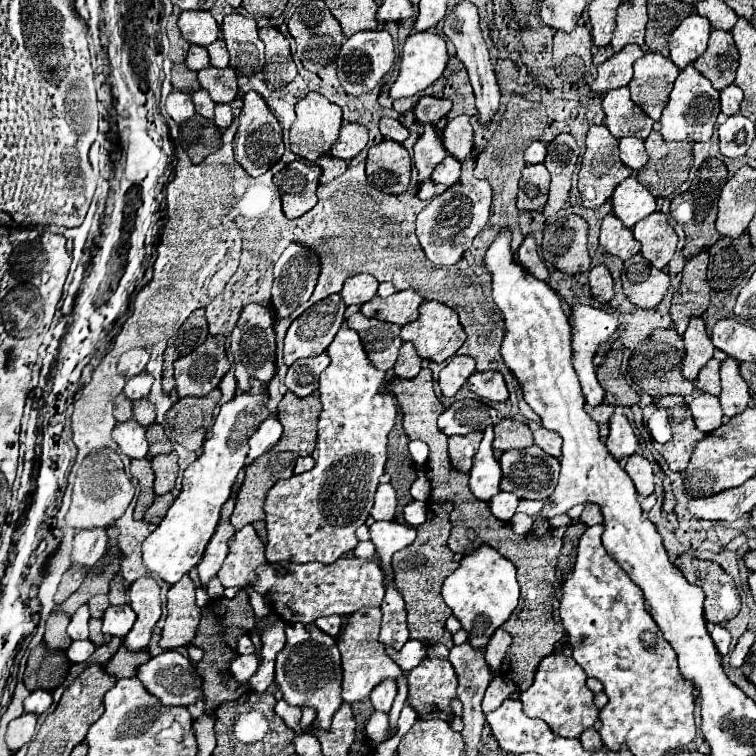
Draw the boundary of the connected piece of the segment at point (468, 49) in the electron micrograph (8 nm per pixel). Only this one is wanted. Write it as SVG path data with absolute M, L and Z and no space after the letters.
M459 1L455 3L455 7L445 15L445 21L443 21L443 33L449 37L449 41L455 45L457 49L457 57L463 61L467 73L469 73L469 79L471 79L471 85L473 85L473 91L475 91L475 107L477 107L477 117L479 117L479 123L481 125L489 125L499 109L499 99L501 99L501 89L495 81L495 71L493 71L493 65L489 61L489 51L487 51L487 45L485 45L485 39L481 35L481 29L479 29L479 13L477 13L477 7L469 1Z

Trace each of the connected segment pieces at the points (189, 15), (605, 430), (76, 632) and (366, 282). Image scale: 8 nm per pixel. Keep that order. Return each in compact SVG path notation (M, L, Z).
M181 11L179 29L189 43L201 47L219 39L219 25L209 11Z
M599 405L599 407L595 407L593 411L591 411L591 417L599 423L599 427L601 427L601 437L605 439L607 435L609 435L609 419L611 419L611 415L617 411L617 407L615 405Z
M81 605L75 615L71 617L71 623L69 623L69 629L67 633L73 637L73 639L87 639L89 637L89 607L87 605Z
M353 275L345 281L341 297L345 301L345 305L363 305L367 303L371 297L377 295L377 285L379 281L373 275Z

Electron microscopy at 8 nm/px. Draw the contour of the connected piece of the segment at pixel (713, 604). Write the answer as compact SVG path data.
M683 553L675 559L685 579L699 585L705 593L705 619L709 623L723 623L733 619L741 609L741 599L733 579L713 561L701 561Z

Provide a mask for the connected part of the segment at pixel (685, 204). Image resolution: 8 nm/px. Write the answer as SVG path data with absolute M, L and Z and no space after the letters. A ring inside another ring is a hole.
M705 159L703 165L697 169L695 179L691 181L691 187L673 199L671 217L685 231L685 245L681 249L681 255L685 259L691 259L691 257L699 255L701 251L707 251L719 239L719 233L715 229L717 199L719 199L719 193L725 183L727 183L727 169L725 169L723 161L721 159Z

